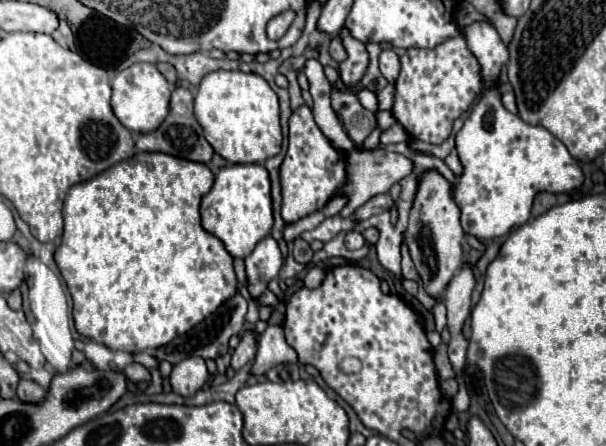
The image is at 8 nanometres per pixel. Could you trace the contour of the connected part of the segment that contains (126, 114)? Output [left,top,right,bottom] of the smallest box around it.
[111,64,169,132]

